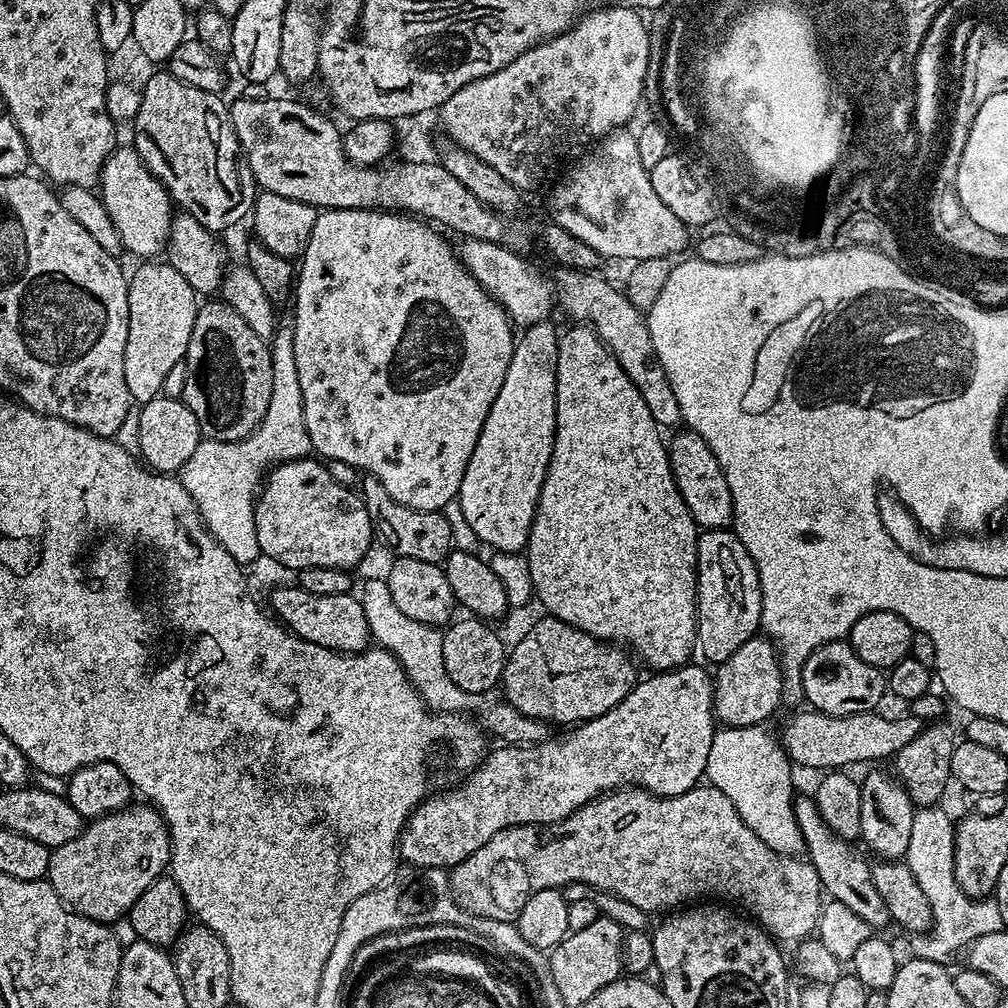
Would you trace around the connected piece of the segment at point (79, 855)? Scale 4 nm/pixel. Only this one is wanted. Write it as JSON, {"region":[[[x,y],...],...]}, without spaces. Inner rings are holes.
{"region":[[[136,802],[127,810],[87,821],[78,838],[51,849],[46,879],[73,912],[111,925],[112,920],[123,921],[142,890],[165,875],[171,858],[168,823],[151,804]]]}

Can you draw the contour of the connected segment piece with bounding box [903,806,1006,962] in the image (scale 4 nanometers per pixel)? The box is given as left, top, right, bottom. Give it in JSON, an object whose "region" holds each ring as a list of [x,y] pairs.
{"region":[[[924,806],[916,811],[914,814],[914,827],[912,833],[910,833],[910,846],[906,850],[906,854],[903,858],[903,863],[907,864],[910,874],[914,874],[914,878],[918,878],[918,886],[922,890],[922,894],[926,894],[926,902],[930,902],[930,910],[932,911],[932,924],[934,928],[937,928],[940,933],[937,936],[929,935],[927,938],[929,940],[924,940],[920,944],[920,952],[918,952],[919,959],[922,960],[934,960],[937,962],[947,961],[947,956],[951,954],[955,948],[960,948],[960,950],[967,949],[968,945],[972,943],[973,940],[982,938],[986,934],[998,934],[999,932],[1005,931],[1006,925],[1002,922],[1002,914],[998,911],[998,902],[994,898],[973,898],[968,896],[962,889],[958,882],[956,881],[955,866],[954,866],[954,846],[956,845],[956,824],[954,820],[951,820],[946,813],[943,812],[943,807],[940,806]]]}

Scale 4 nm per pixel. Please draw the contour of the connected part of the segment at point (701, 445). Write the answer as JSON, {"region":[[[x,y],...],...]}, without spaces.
{"region":[[[691,430],[683,431],[677,431],[677,436],[667,445],[670,470],[682,494],[682,502],[686,502],[694,522],[701,529],[727,529],[732,522],[732,499],[730,486],[726,486],[724,468],[718,466],[718,458],[714,458],[710,446],[706,446],[706,442],[698,433]]]}

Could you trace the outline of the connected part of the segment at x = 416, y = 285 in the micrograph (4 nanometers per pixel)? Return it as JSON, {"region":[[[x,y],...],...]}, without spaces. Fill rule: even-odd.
{"region":[[[330,208],[317,215],[294,280],[294,362],[298,366],[306,430],[313,449],[321,452],[319,455],[325,461],[346,462],[361,473],[378,478],[378,482],[386,486],[386,494],[402,506],[427,512],[441,511],[459,497],[462,478],[470,454],[474,454],[474,446],[478,446],[478,434],[482,434],[486,414],[490,414],[490,406],[494,406],[494,398],[498,398],[498,390],[502,390],[514,343],[514,325],[504,307],[468,273],[457,249],[448,245],[447,238],[443,231],[411,214],[370,208]]]}

